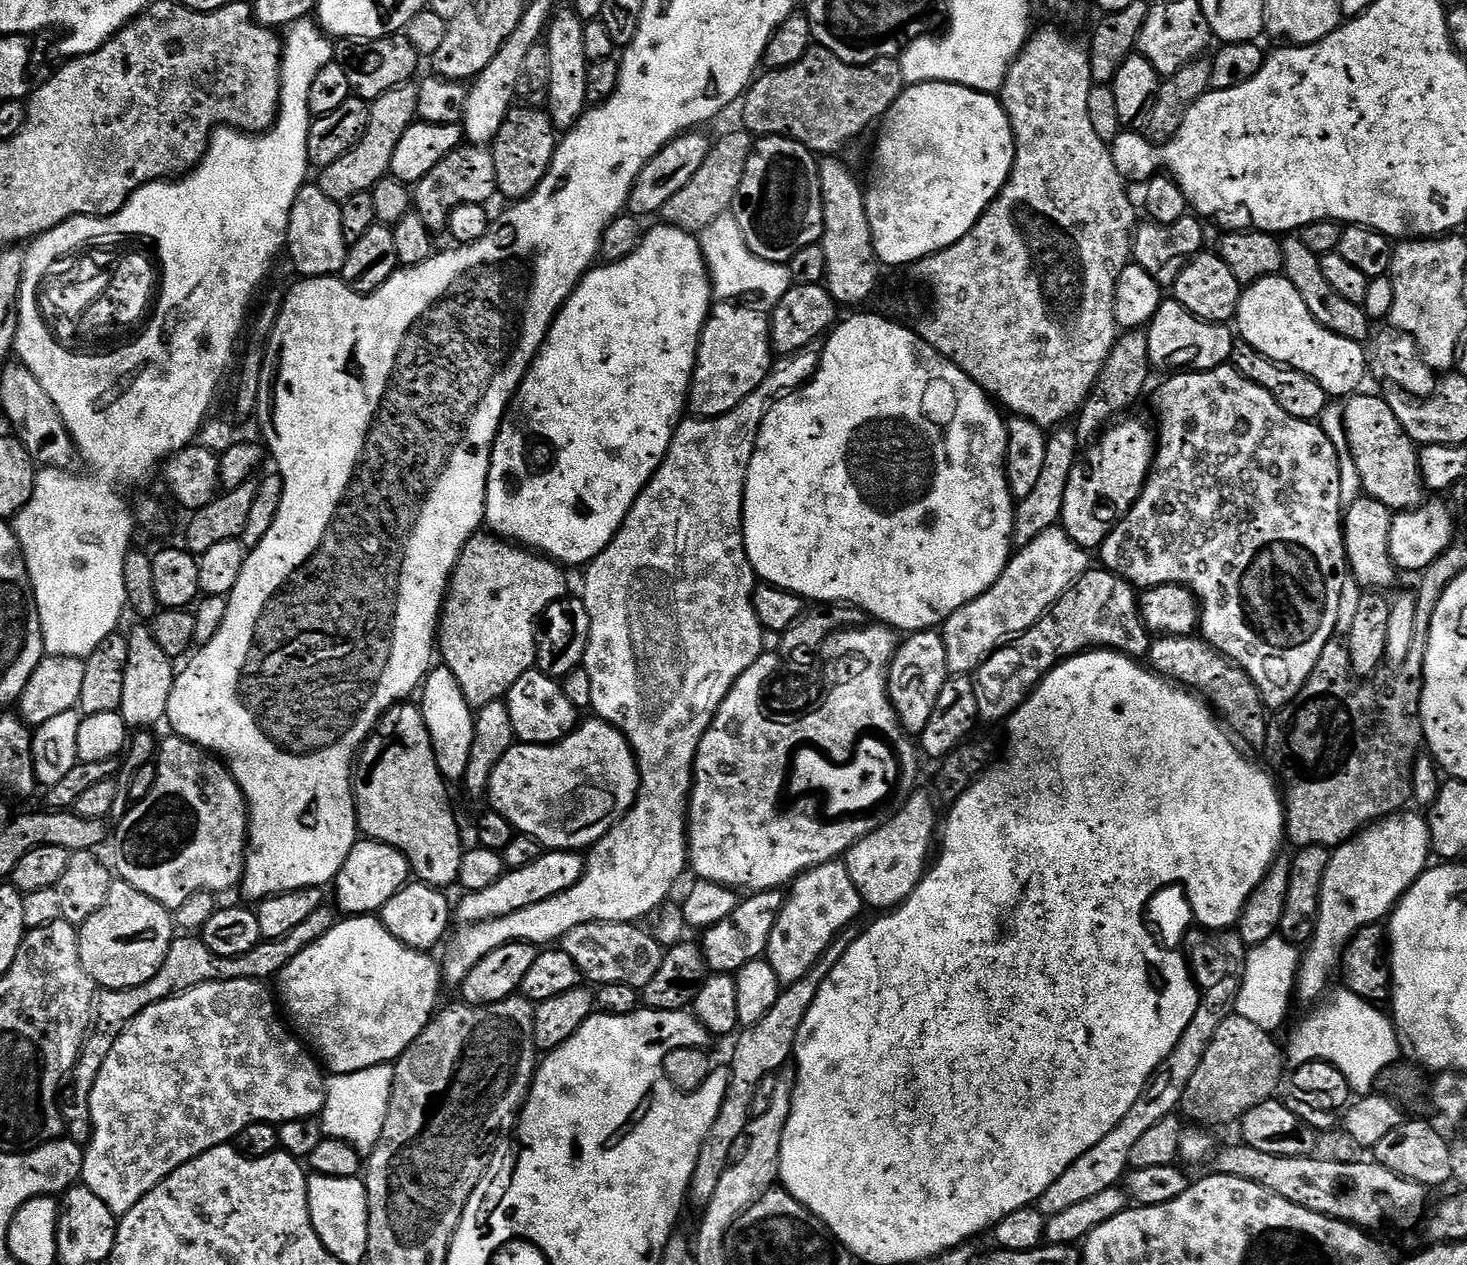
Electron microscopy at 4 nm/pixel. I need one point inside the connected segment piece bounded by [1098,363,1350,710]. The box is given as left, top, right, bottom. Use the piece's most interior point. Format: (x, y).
(1243, 505)

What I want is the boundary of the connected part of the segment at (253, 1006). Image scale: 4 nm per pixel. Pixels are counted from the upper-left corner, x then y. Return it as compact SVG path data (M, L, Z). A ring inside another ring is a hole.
M215 980L188 988L185 992L178 992L169 1000L143 1008L124 1027L123 1034L113 1042L111 1048L104 1053L96 1070L94 1090L90 1094L92 1140L84 1148L82 1184L94 1194L98 1194L98 1198L102 1198L102 1202L106 1202L108 1209L118 1218L127 1214L147 1192L154 1190L154 1186L161 1184L171 1172L178 1170L178 1166L190 1162L195 1156L202 1155L206 1150L218 1147L219 1144L235 1141L242 1129L250 1126L250 1122L266 1122L279 1126L291 1120L316 1118L323 1113L328 1093L325 1073L317 1057L286 1027L273 993L271 996L264 988L267 987L259 980Z

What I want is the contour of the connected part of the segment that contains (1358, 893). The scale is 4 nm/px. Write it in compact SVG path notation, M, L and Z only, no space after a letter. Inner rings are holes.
M1401 810L1385 816L1383 820L1377 820L1375 824L1356 833L1352 839L1340 845L1329 855L1326 874L1322 878L1322 894L1320 895L1320 909L1316 915L1316 930L1307 945L1300 961L1300 970L1296 977L1295 995L1304 1000L1316 1002L1329 991L1328 983L1332 976L1337 975L1340 958L1344 954L1344 947L1352 940L1358 930L1362 930L1371 924L1380 924L1403 898L1408 888L1429 867L1432 843L1430 842L1430 830L1427 819L1416 812Z

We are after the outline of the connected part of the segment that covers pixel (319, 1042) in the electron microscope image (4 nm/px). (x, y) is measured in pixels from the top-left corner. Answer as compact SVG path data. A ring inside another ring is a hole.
M375 915L350 916L341 919L326 934L322 934L322 938L318 938L318 942L306 946L306 950L299 952L299 954L282 969L278 977L278 983L280 983L280 996L278 992L278 1000L286 1016L286 1011L288 1011L289 1017L287 1016L287 1019L290 1021L290 1024L290 1019L292 1019L293 1025L291 1024L291 1027L303 1037L307 1047L319 1057L323 1067L327 1069L329 1073L345 1076L346 1074L354 1074L358 1070L373 1068L379 1064L392 1064L399 1060L402 1053L422 1034L422 1030L432 1021L433 1015L437 1011L438 1005L436 1005L436 999L440 996L442 968L437 961L435 964L435 962L431 960L432 958L433 957L427 952L419 952L413 948L406 947L402 942L398 942L398 938L394 938L386 930L386 926Z

